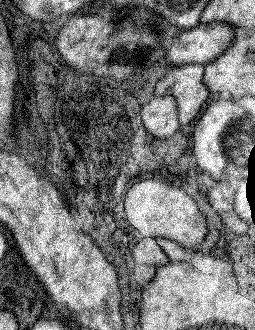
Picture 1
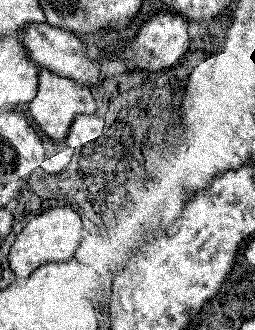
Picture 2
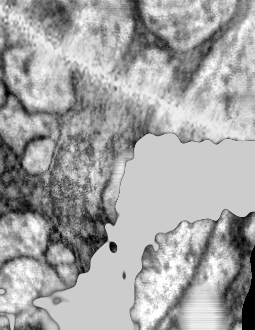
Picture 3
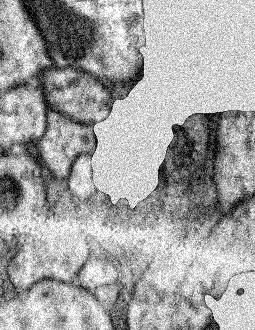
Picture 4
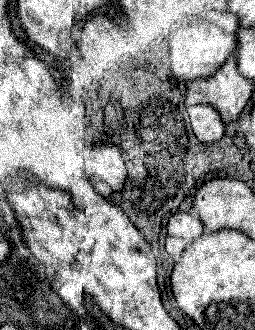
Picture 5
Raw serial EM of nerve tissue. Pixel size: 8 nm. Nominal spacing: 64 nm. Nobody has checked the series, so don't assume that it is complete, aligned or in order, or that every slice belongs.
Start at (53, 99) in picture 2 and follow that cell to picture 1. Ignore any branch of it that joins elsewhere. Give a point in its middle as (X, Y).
(185, 83)

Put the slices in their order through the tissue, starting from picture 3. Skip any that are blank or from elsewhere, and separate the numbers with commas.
3, 5, 4, 2, 1

